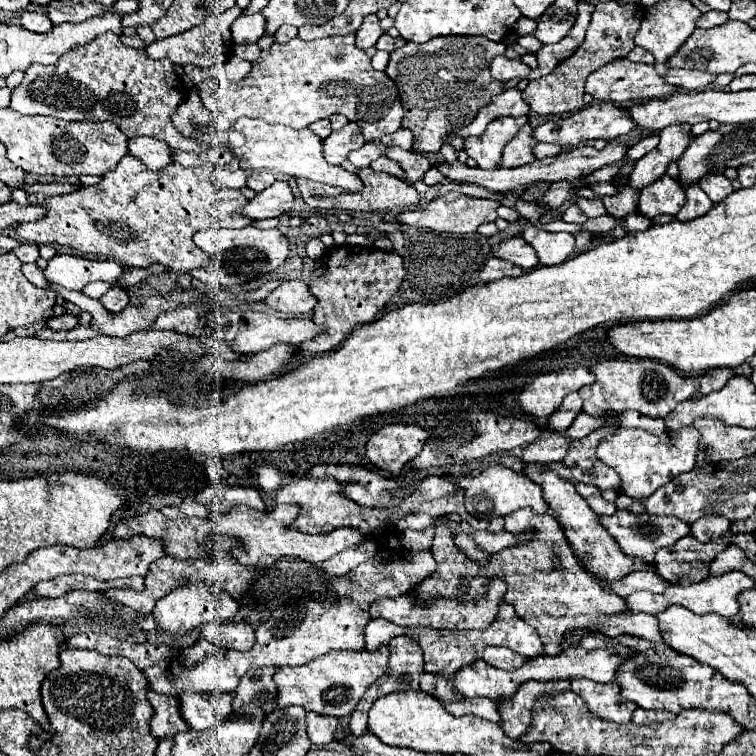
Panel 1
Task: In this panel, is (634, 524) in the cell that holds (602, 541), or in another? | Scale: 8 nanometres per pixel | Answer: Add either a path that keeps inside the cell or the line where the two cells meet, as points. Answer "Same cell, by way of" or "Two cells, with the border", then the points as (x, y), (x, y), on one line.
Two cells, with the border (599, 516), (601, 525), (613, 536), (615, 543), (621, 548), (622, 554), (633, 559), (642, 559), (649, 563)

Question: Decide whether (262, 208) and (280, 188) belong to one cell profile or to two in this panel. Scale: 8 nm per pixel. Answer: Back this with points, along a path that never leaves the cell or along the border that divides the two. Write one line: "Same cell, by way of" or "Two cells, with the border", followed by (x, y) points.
Same cell, by way of (264, 198)

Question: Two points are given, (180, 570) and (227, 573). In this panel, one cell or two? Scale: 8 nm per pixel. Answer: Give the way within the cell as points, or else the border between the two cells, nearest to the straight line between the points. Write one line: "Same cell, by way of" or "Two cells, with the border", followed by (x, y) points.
Same cell, by way of (203, 572)

